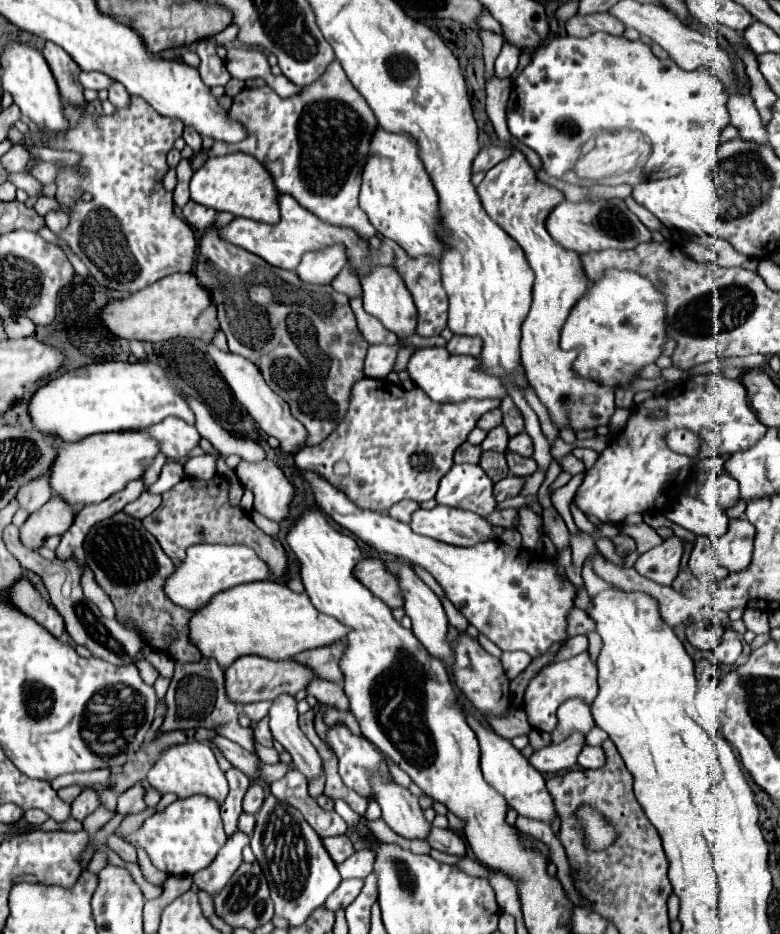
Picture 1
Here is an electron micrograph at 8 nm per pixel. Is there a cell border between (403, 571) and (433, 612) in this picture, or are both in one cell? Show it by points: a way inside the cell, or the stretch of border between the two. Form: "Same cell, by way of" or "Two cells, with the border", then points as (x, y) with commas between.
Same cell, by way of (432, 607)

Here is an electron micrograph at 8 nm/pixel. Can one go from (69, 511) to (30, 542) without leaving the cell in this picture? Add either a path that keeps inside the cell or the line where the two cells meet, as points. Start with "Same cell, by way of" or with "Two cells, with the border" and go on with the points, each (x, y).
Same cell, by way of (48, 523)

